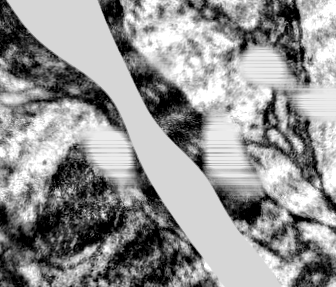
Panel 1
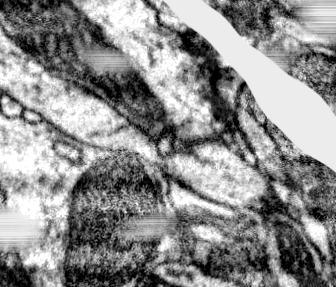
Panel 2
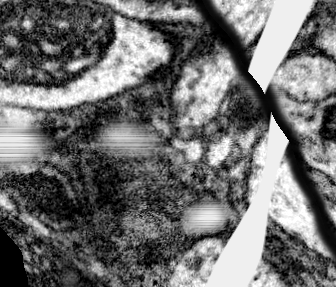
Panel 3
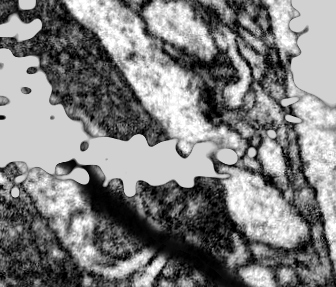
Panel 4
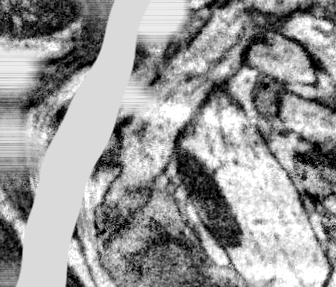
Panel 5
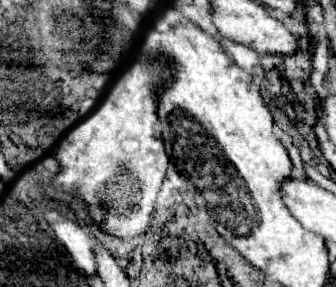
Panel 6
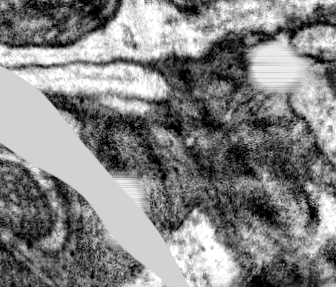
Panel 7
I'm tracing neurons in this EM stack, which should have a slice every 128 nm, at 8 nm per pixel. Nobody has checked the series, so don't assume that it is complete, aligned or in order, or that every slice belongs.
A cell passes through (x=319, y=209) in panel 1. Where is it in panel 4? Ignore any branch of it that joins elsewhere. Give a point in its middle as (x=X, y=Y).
(x=249, y=199)

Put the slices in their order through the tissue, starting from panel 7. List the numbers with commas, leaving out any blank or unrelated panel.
7, 3, 5, 6, 1, 4, 2

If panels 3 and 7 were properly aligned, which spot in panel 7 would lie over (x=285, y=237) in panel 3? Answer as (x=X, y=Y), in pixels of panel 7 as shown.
(x=226, y=221)

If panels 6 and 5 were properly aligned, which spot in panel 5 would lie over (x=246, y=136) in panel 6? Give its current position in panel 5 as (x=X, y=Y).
(x=244, y=158)

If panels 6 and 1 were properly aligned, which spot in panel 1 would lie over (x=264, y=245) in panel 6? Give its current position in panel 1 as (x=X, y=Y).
(x=257, y=225)

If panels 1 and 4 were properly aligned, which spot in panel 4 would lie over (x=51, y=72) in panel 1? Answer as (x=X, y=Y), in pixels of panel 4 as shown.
(x=85, y=91)

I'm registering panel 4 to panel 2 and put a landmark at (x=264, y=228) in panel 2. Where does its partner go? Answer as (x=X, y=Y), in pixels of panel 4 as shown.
(x=248, y=250)

